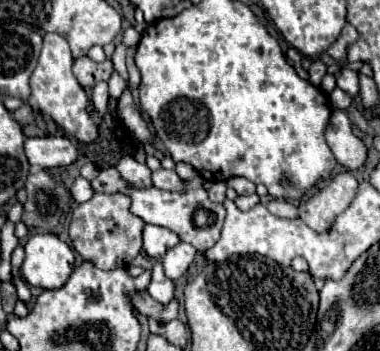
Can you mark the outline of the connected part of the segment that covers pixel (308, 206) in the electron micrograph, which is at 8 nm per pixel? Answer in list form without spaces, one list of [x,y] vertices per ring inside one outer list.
[[[352,173],[336,175],[328,187],[320,189],[316,195],[304,199],[298,205],[300,219],[314,231],[326,233],[334,219],[346,211],[358,191],[358,181]]]

